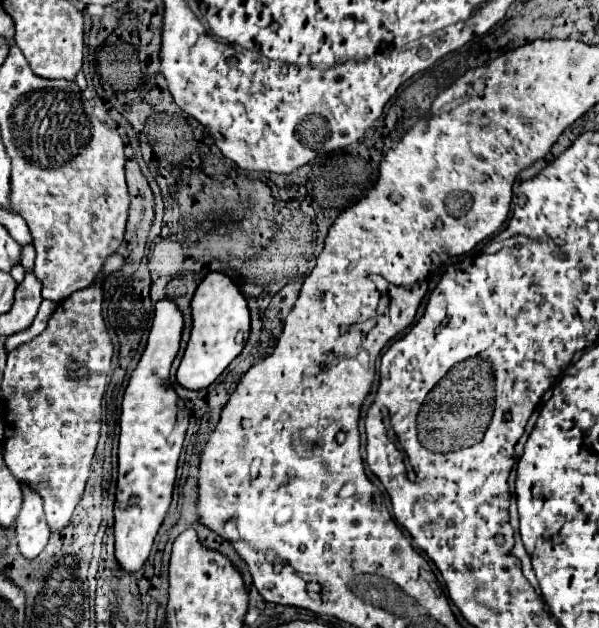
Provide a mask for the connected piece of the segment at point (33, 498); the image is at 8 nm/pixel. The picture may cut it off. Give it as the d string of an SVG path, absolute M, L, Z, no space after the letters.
M20 484L22 490L22 508L16 518L16 540L18 548L26 558L36 558L50 536L50 528L44 520L44 502L40 494L28 484Z

